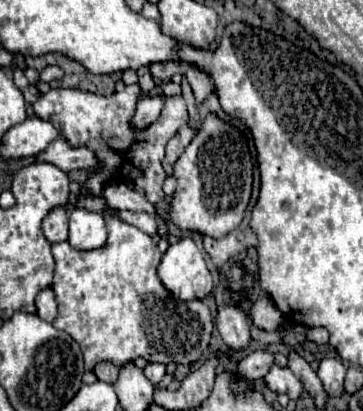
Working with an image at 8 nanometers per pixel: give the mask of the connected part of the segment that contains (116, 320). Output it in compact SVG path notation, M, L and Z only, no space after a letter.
M113 215L113 219L107 219L107 231L111 233L107 237L107 243L99 249L93 249L89 251L80 251L71 247L68 241L63 241L59 243L53 243L51 246L51 251L53 251L53 257L55 257L55 277L53 277L53 291L55 291L55 299L57 299L57 307L59 307L59 313L53 321L53 327L69 333L81 347L83 355L85 355L85 369L93 369L95 363L99 361L111 361L115 365L123 365L125 361L135 361L137 357L145 357L147 361L153 361L153 363L163 363L163 365L169 365L169 363L197 363L203 353L207 351L207 345L209 345L209 339L211 339L211 331L213 331L213 317L207 309L207 305L203 301L189 301L189 303L179 303L171 299L171 295L165 291L165 287L161 285L159 277L157 277L157 265L161 261L161 253L157 249L157 243L155 239L151 239L147 233L143 233L141 229L121 221L117 215Z

